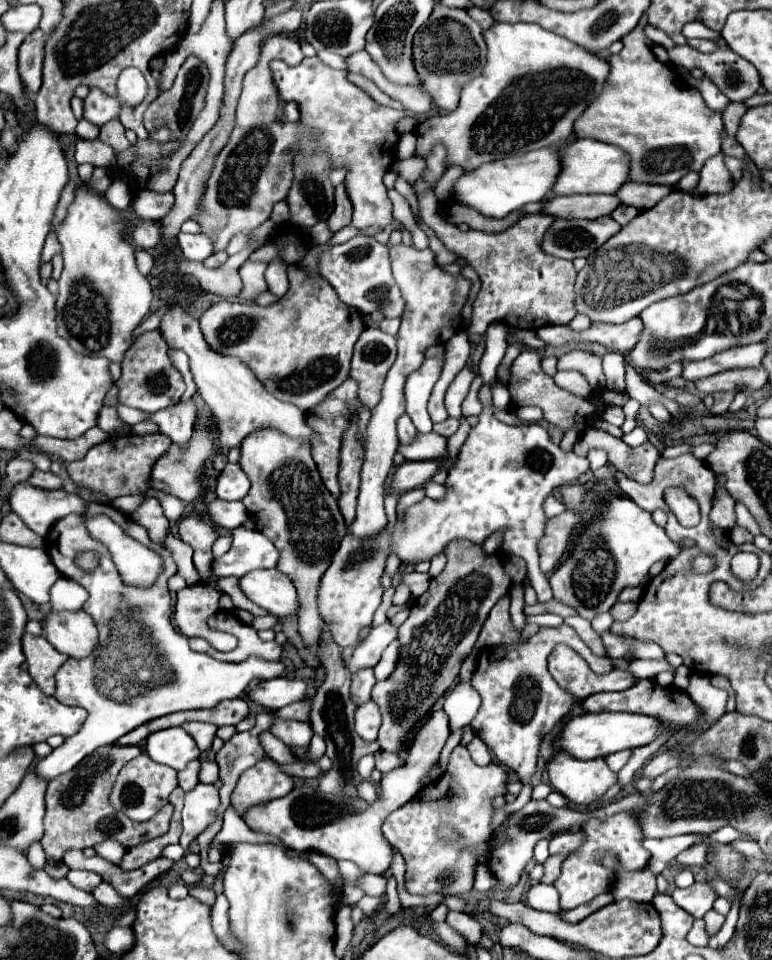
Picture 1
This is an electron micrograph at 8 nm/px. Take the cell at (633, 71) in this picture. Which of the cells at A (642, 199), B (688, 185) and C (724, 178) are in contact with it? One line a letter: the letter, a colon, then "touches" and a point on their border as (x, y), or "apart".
A: touches (651, 184)
B: touches (687, 173)
C: touches (708, 159)

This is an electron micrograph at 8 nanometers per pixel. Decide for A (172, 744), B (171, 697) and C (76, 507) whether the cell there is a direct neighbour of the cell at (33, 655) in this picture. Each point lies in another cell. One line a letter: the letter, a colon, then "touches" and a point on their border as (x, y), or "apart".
A: apart
B: touches (55, 674)
C: apart

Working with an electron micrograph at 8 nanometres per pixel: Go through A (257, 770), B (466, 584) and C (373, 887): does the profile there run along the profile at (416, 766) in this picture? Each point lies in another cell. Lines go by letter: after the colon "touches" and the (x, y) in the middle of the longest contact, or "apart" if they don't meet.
A: touches (268, 801)
B: touches (424, 719)
C: touches (375, 872)

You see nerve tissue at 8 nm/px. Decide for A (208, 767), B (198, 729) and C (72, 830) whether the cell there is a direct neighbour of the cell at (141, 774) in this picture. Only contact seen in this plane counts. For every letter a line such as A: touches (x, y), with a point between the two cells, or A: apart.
A: apart
B: apart
C: touches (126, 813)

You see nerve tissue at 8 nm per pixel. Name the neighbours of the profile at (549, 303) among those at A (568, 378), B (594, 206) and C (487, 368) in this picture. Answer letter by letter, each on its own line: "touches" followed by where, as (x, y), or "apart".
A: apart
B: touches (548, 214)
C: touches (497, 321)

